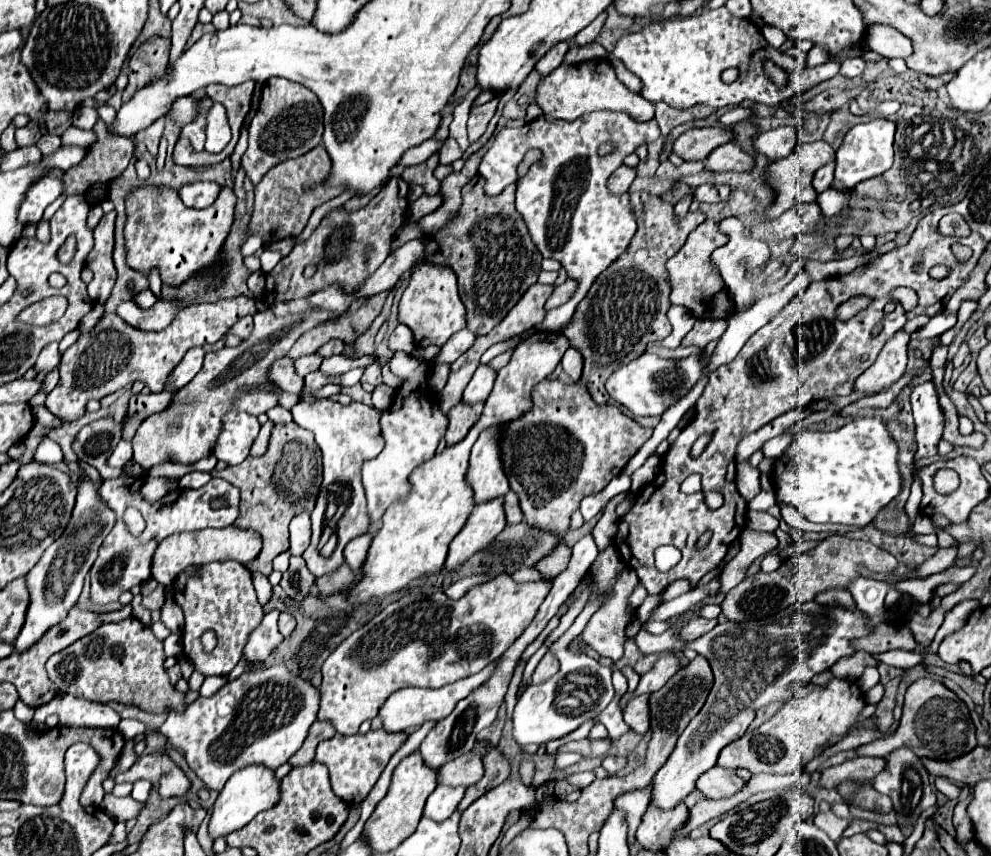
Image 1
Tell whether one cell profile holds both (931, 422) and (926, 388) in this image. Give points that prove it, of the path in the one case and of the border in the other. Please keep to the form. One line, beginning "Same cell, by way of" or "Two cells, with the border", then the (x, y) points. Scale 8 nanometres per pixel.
Same cell, by way of (928, 405)

